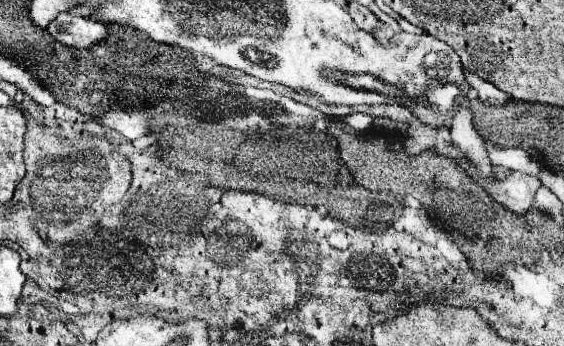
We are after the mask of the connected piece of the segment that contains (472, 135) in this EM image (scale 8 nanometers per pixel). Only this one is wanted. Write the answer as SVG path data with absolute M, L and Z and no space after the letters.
M460 105L456 115L460 115L460 121L458 119L452 121L452 127L450 127L452 139L450 139L450 143L454 147L462 149L464 157L480 171L480 177L496 181L496 177L492 173L492 163L490 163L488 151L484 151L486 149L484 139L472 127L472 111L466 105Z

